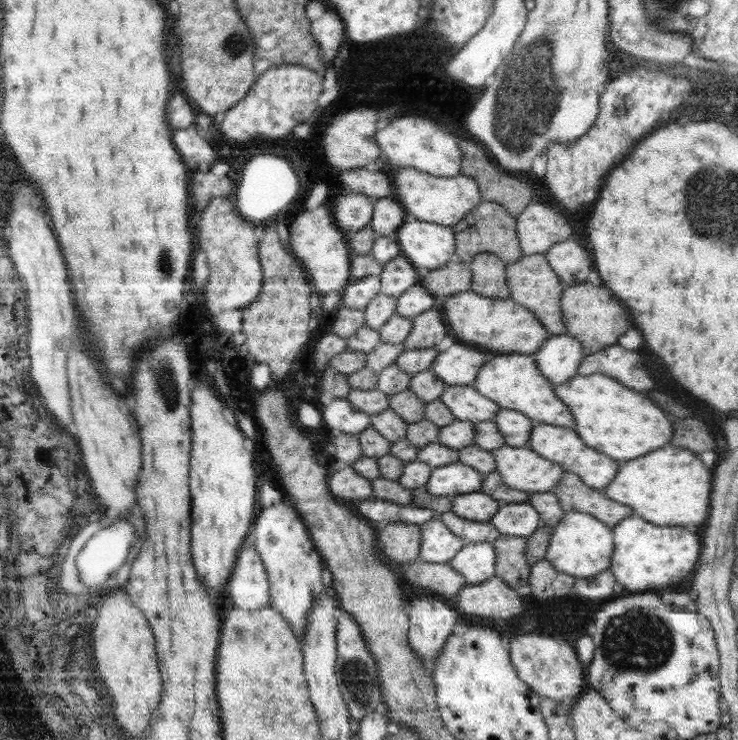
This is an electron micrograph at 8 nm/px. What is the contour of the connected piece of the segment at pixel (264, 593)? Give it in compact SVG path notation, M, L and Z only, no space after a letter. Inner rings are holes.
M251 542L243 543L234 566L226 586L227 605L242 610L268 607L270 600L268 573L259 552Z

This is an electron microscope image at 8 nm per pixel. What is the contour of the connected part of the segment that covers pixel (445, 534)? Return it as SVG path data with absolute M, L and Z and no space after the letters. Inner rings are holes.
M430 519L420 526L420 559L436 564L448 563L456 553L468 543L469 538L460 538L450 532L440 519Z

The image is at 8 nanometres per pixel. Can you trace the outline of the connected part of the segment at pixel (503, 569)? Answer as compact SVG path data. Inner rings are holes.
M500 535L494 542L495 576L499 576L510 588L528 585L532 564L526 556L527 539L522 536Z

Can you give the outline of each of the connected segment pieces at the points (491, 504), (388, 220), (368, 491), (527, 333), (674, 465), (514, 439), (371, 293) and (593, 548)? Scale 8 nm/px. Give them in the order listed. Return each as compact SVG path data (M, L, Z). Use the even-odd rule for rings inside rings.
M479 490L468 494L459 494L451 498L451 511L468 521L488 523L496 514L500 502Z
M393 197L374 201L374 214L369 224L379 236L397 238L397 230L409 215Z
M352 465L340 472L332 471L327 483L334 496L351 504L373 496L371 481L356 472Z
M470 290L447 296L440 301L439 308L442 310L449 334L456 335L462 344L470 342L502 354L531 355L540 348L542 341L550 336L550 332L542 326L533 312L510 298L480 296Z
M664 446L637 459L622 462L604 493L630 507L635 515L654 526L695 528L705 523L710 514L711 478L712 469L702 466L696 454L676 446Z
M502 409L493 420L498 431L504 435L507 446L525 447L529 444L529 438L535 423L526 415L512 410Z
M370 275L350 281L341 292L341 304L346 308L364 310L366 305L380 293L380 275Z
M571 511L553 528L554 534L550 537L545 559L553 564L558 572L565 572L570 576L588 578L599 572L609 569L614 541L612 528L596 520L586 512Z

